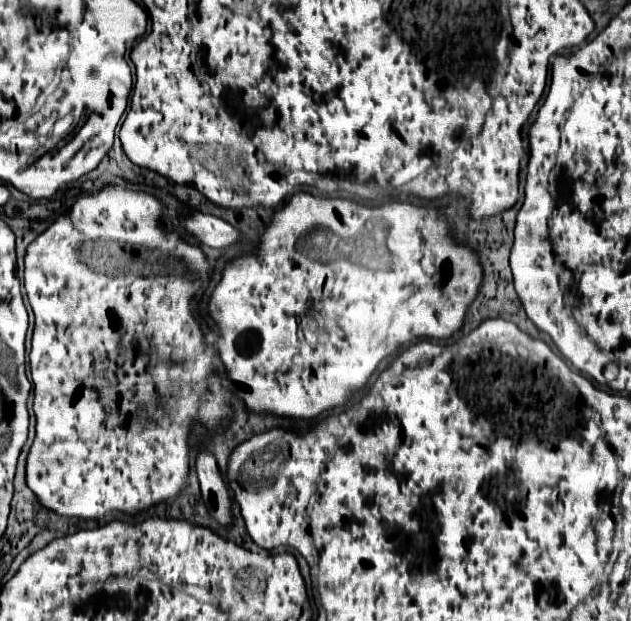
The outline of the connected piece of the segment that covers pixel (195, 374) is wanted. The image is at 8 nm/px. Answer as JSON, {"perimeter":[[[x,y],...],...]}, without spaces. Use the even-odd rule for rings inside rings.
{"perimeter":[[[104,187],[96,195],[88,195],[78,199],[66,215],[59,216],[52,225],[40,234],[26,250],[24,258],[24,289],[28,301],[32,305],[36,325],[32,335],[32,351],[30,351],[30,373],[34,383],[34,413],[36,413],[36,437],[30,447],[30,455],[26,461],[26,483],[36,493],[40,503],[46,509],[66,515],[66,517],[84,517],[96,519],[108,511],[124,511],[136,513],[148,509],[156,503],[170,503],[186,485],[188,485],[188,445],[186,437],[192,421],[206,425],[208,429],[218,429],[228,421],[226,401],[220,393],[220,385],[216,377],[208,377],[212,369],[212,353],[206,349],[206,339],[200,335],[200,327],[190,313],[190,299],[198,289],[208,285],[208,267],[206,257],[198,245],[190,245],[182,241],[170,227],[166,227],[160,219],[162,205],[156,197],[142,191],[130,191],[122,187]],[[176,391],[190,391],[196,399],[200,399],[200,409],[184,409],[184,427],[182,427],[182,409],[170,399]]]}

